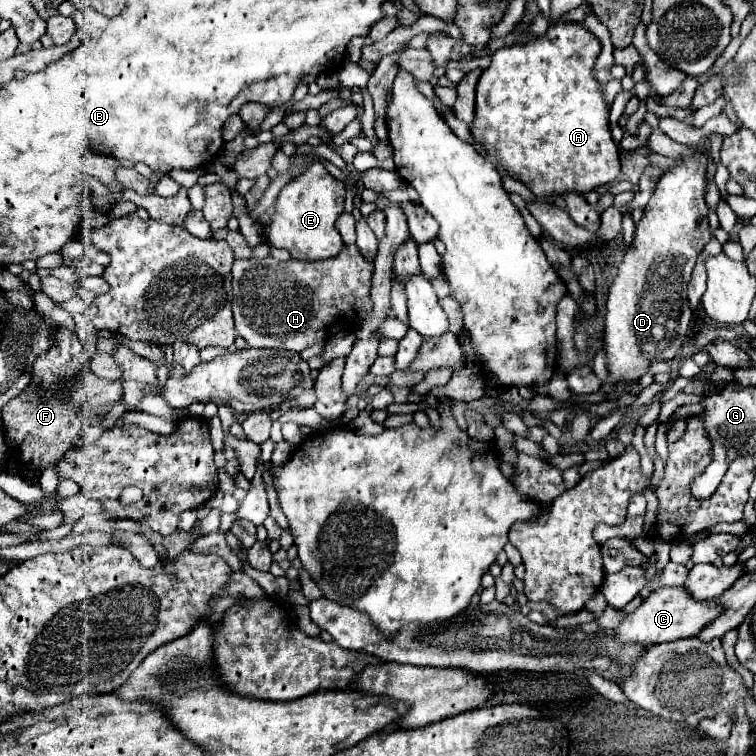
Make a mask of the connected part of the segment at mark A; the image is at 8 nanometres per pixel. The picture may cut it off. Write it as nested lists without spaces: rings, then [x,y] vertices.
[[[555,22],[547,34],[535,36],[527,44],[499,48],[491,66],[483,70],[477,82],[473,136],[521,180],[535,196],[553,196],[563,192],[587,194],[593,188],[615,180],[621,172],[619,146],[609,132],[609,106],[603,98],[603,86],[593,76],[601,42],[579,22]]]

